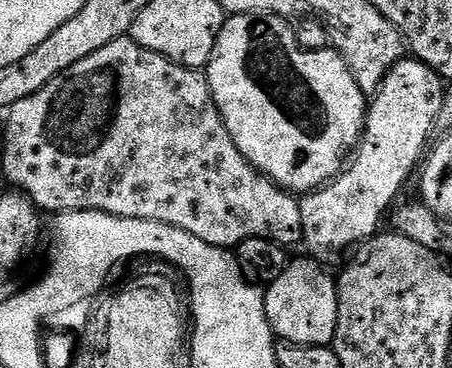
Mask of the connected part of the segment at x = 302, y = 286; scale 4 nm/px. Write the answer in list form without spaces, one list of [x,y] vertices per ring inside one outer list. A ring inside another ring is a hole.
[[[290,263],[264,289],[265,313],[274,337],[287,344],[314,344],[320,348],[332,345],[335,338],[335,326],[339,322],[339,298],[337,281],[328,276],[324,267],[316,263]]]

